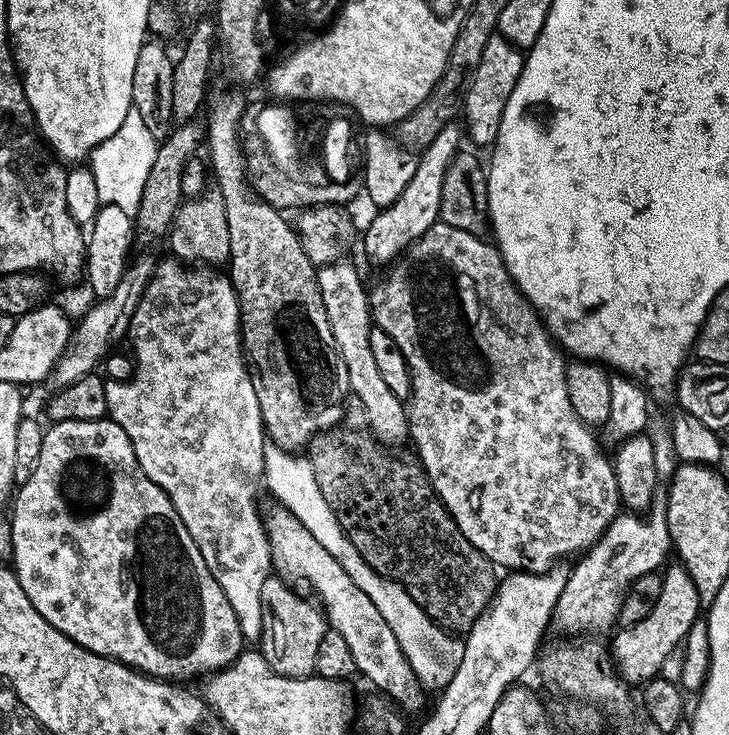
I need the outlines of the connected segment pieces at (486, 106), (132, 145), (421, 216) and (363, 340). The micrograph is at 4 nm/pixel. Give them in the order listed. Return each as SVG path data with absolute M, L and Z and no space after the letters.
M493 34L490 42L486 42L486 47L482 49L482 59L472 71L462 109L462 124L466 129L467 139L469 136L477 144L477 149L487 149L495 144L498 130L502 126L506 102L510 102L510 94L514 94L514 86L518 86L518 78L524 69L524 57L525 53L521 49L514 47L499 34Z
M132 108L123 119L118 130L92 151L88 166L94 174L97 183L98 198L101 205L110 204L121 207L127 214L134 216L141 204L141 196L145 190L146 179L154 166L159 148L158 141L153 138L150 130L143 123L138 110Z
M459 123L447 124L439 131L438 138L430 142L419 153L414 170L414 178L410 178L406 190L398 194L398 198L390 206L379 209L376 217L368 224L364 232L364 252L373 256L380 264L391 265L393 261L404 255L405 250L410 247L430 226L434 226L440 218L440 203L442 202L442 178L446 178L446 166L456 153L461 151L460 136L462 140L462 128Z
M344 263L325 264L317 271L316 281L322 294L322 306L326 306L326 318L330 322L338 354L342 354L342 362L346 362L351 395L358 397L362 406L366 406L372 433L385 446L400 444L409 439L406 404L394 394L394 390L390 390L390 386L386 386L374 362L374 354L370 351L370 330L374 327L374 320L368 309L368 292L355 266Z

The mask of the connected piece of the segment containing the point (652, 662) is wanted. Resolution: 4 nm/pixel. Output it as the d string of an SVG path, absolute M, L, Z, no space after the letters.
M680 562L671 564L663 569L662 594L654 610L650 610L650 614L646 614L642 622L621 627L621 632L610 641L611 659L615 661L619 675L629 685L640 686L653 676L659 676L662 662L666 662L666 658L670 658L670 654L681 647L680 643L687 638L688 631L696 624L696 619L699 616L701 619L702 605L690 573Z

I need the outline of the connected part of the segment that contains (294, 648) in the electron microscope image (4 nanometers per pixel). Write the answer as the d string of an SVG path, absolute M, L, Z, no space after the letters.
M276 574L269 575L262 586L262 630L258 650L278 674L298 678L315 673L314 658L318 655L318 646L326 631L326 619L319 603L311 604L292 588L295 587L289 586Z

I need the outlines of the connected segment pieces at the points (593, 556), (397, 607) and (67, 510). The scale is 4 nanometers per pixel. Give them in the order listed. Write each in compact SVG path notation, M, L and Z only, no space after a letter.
M653 500L647 516L648 520L643 520L645 517L640 514L618 514L600 535L599 542L583 553L576 565L571 565L568 581L556 603L555 623L568 630L584 630L598 623L600 616L604 616L608 624L615 625L619 621L624 593L632 581L648 572L663 569L669 559L668 552L673 551L665 501Z
M265 439L263 444L263 473L262 480L266 482L269 492L278 500L300 524L314 536L321 546L326 548L342 569L364 591L375 605L384 621L392 628L394 637L398 640L401 650L407 658L415 676L425 689L441 691L449 684L457 672L458 666L465 658L463 639L449 634L439 624L433 621L420 604L414 602L412 596L396 580L387 580L379 575L369 565L358 548L350 542L349 536L342 530L342 524L337 515L330 510L330 504L319 489L318 480L314 475L311 459L298 452L278 446L276 442Z
M110 418L103 420L71 420L55 422L45 431L42 442L42 454L38 458L38 466L30 482L19 485L14 499L11 501L10 519L12 522L12 559L11 567L16 573L22 590L26 590L26 598L34 602L34 610L50 622L66 638L70 638L78 646L90 650L99 656L118 660L145 676L159 678L169 682L188 682L191 676L207 677L209 674L227 668L239 658L246 641L238 626L238 618L234 614L234 606L222 594L222 586L210 574L210 566L206 566L206 558L202 558L202 550L190 538L190 530L178 518L178 510L170 502L170 498L142 470L138 458L134 454L132 439Z

